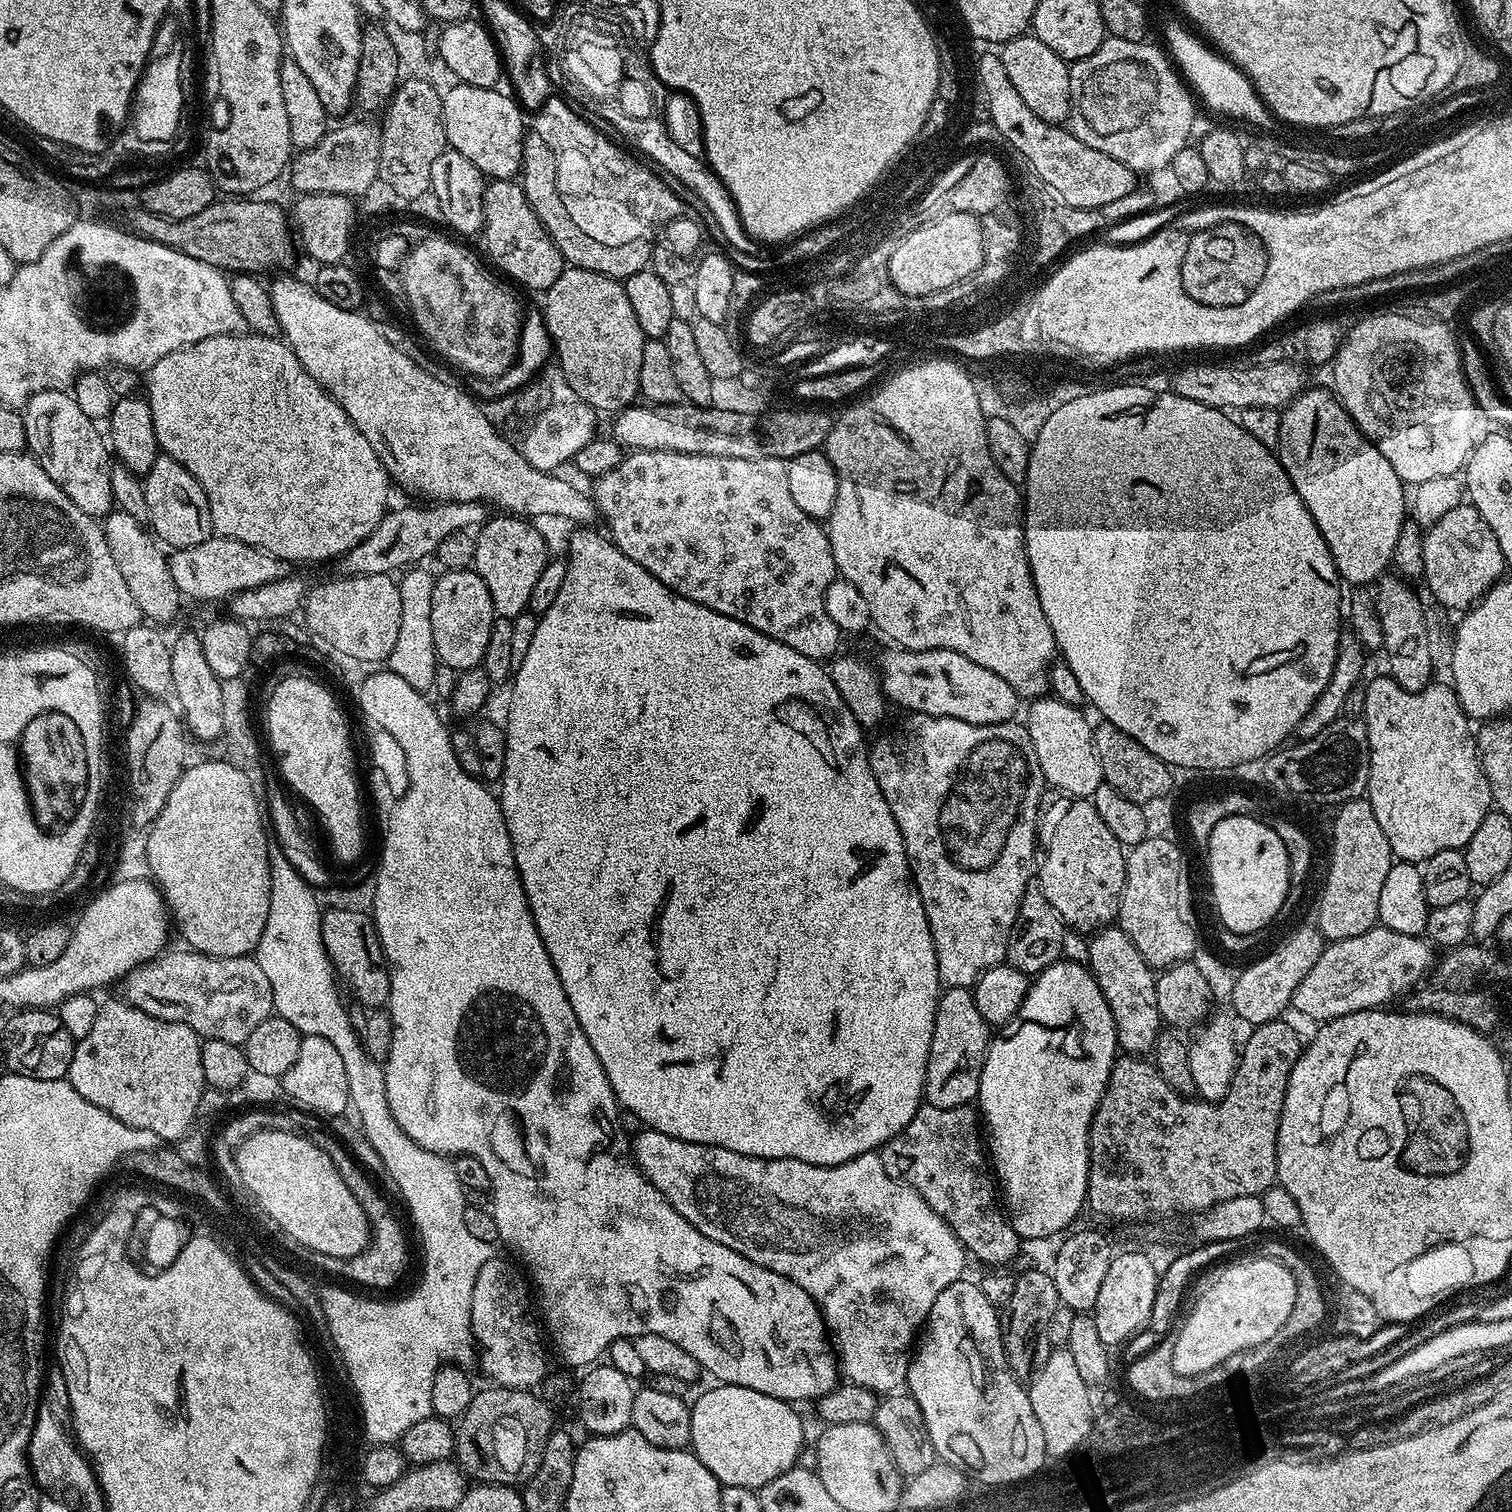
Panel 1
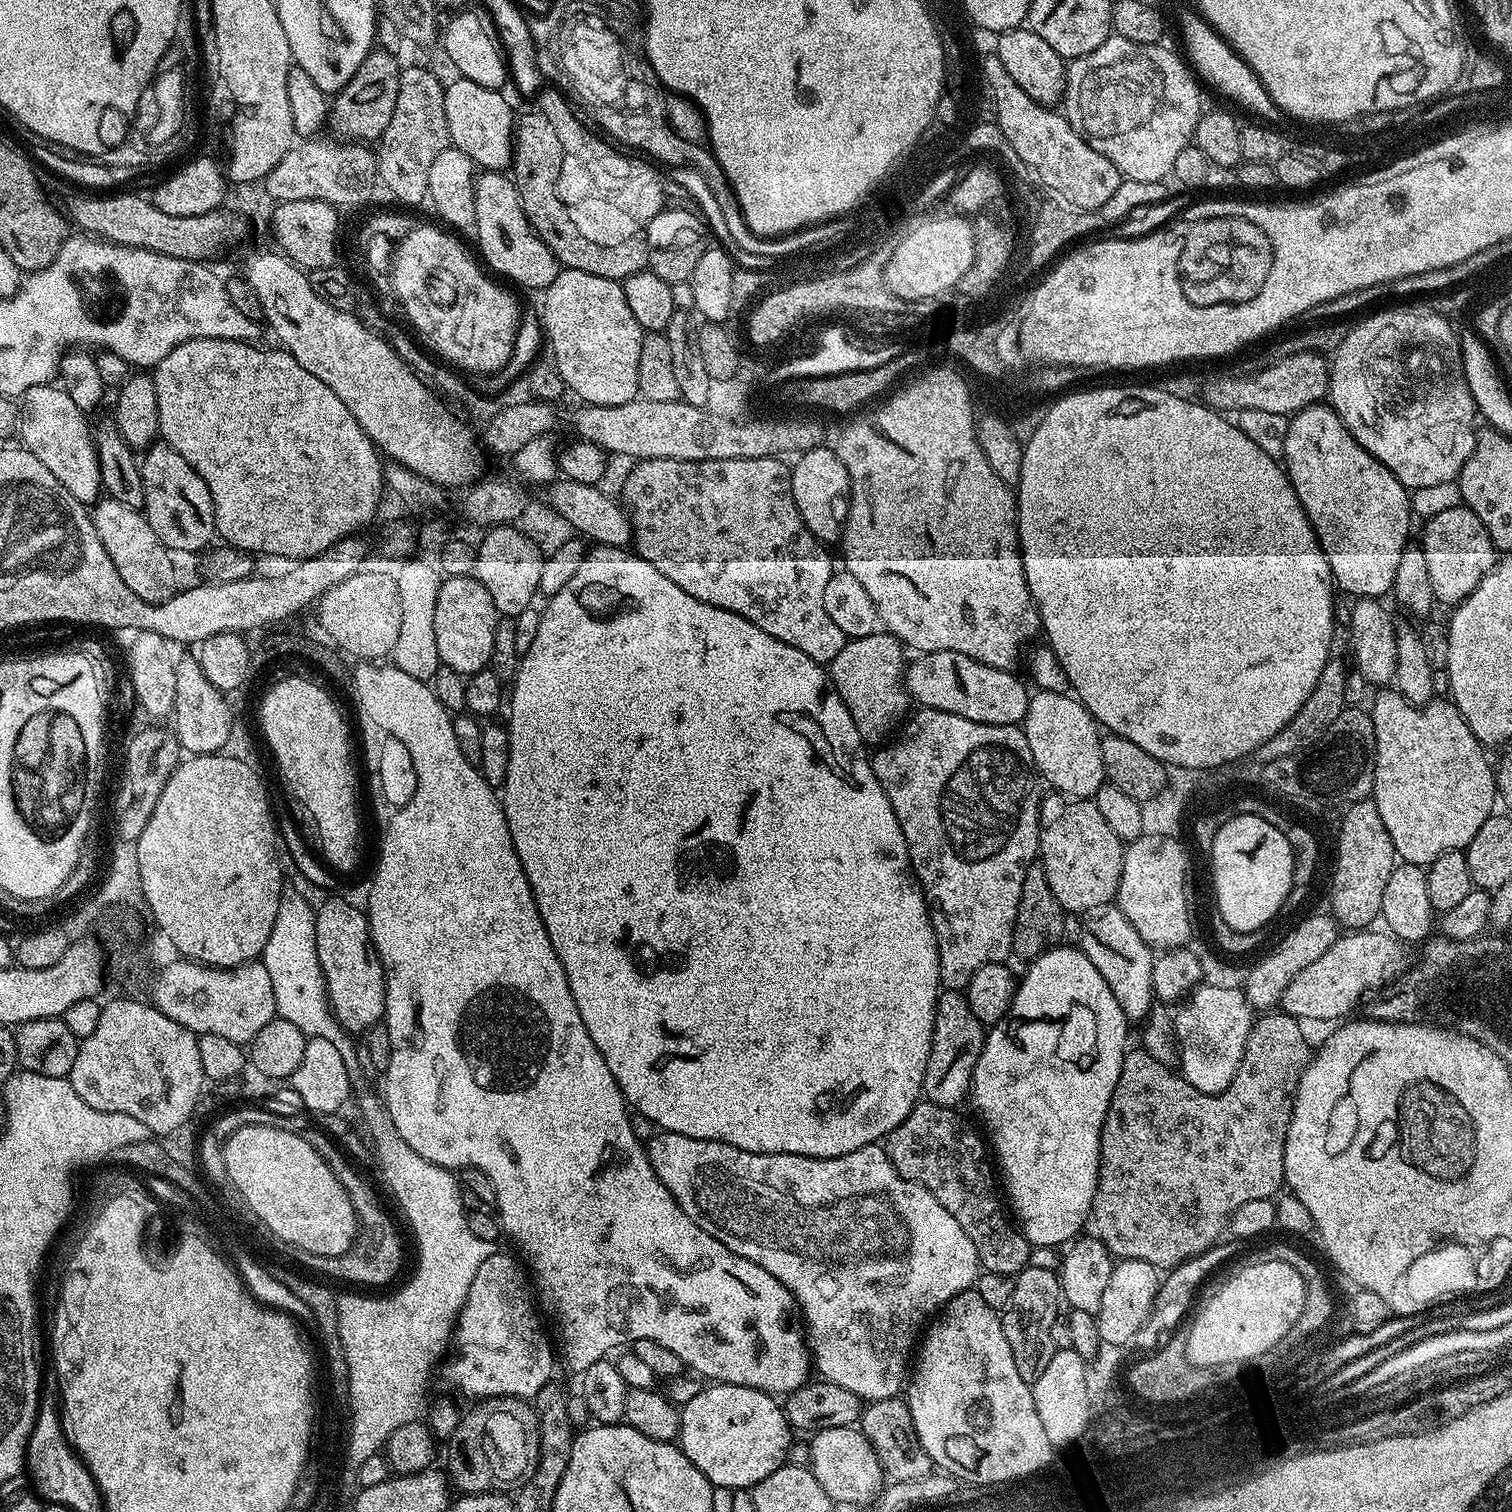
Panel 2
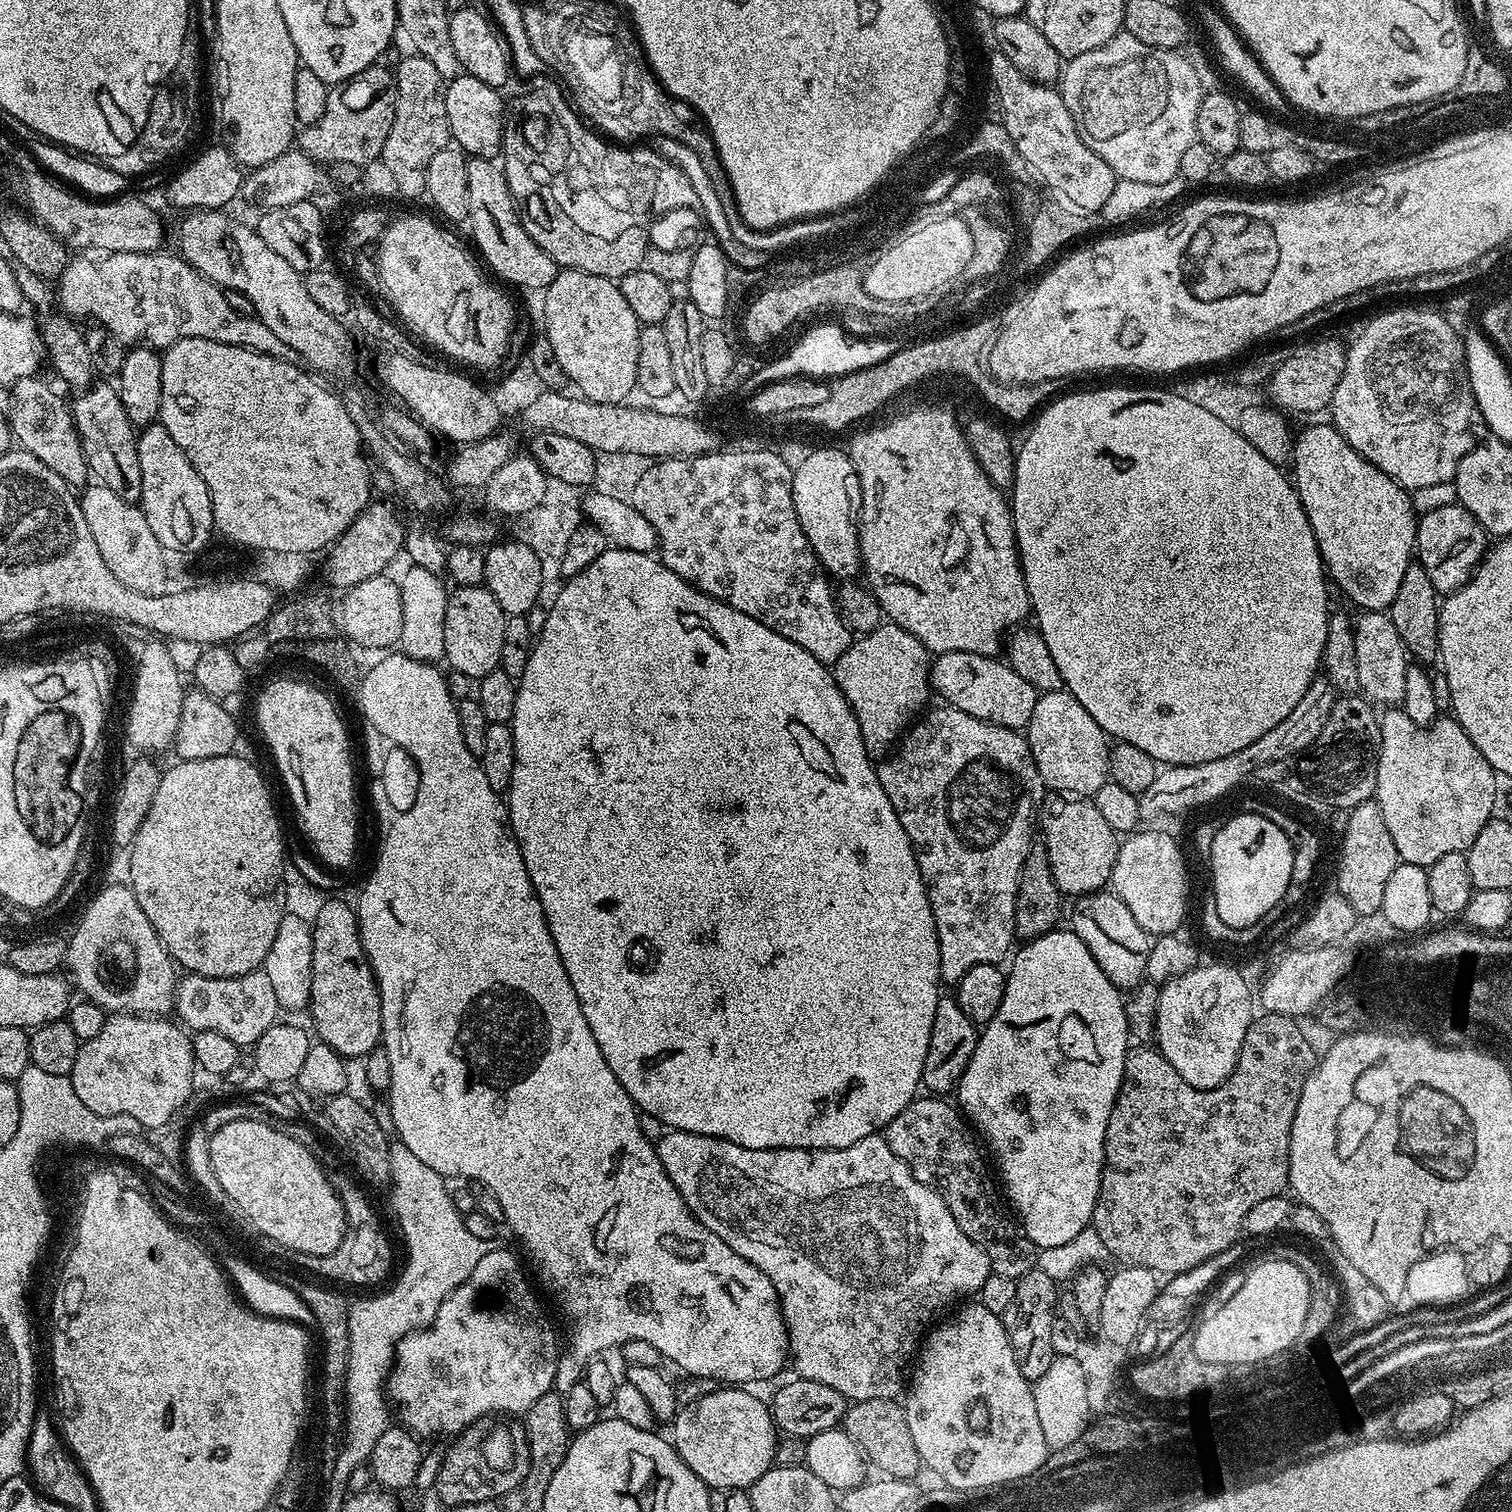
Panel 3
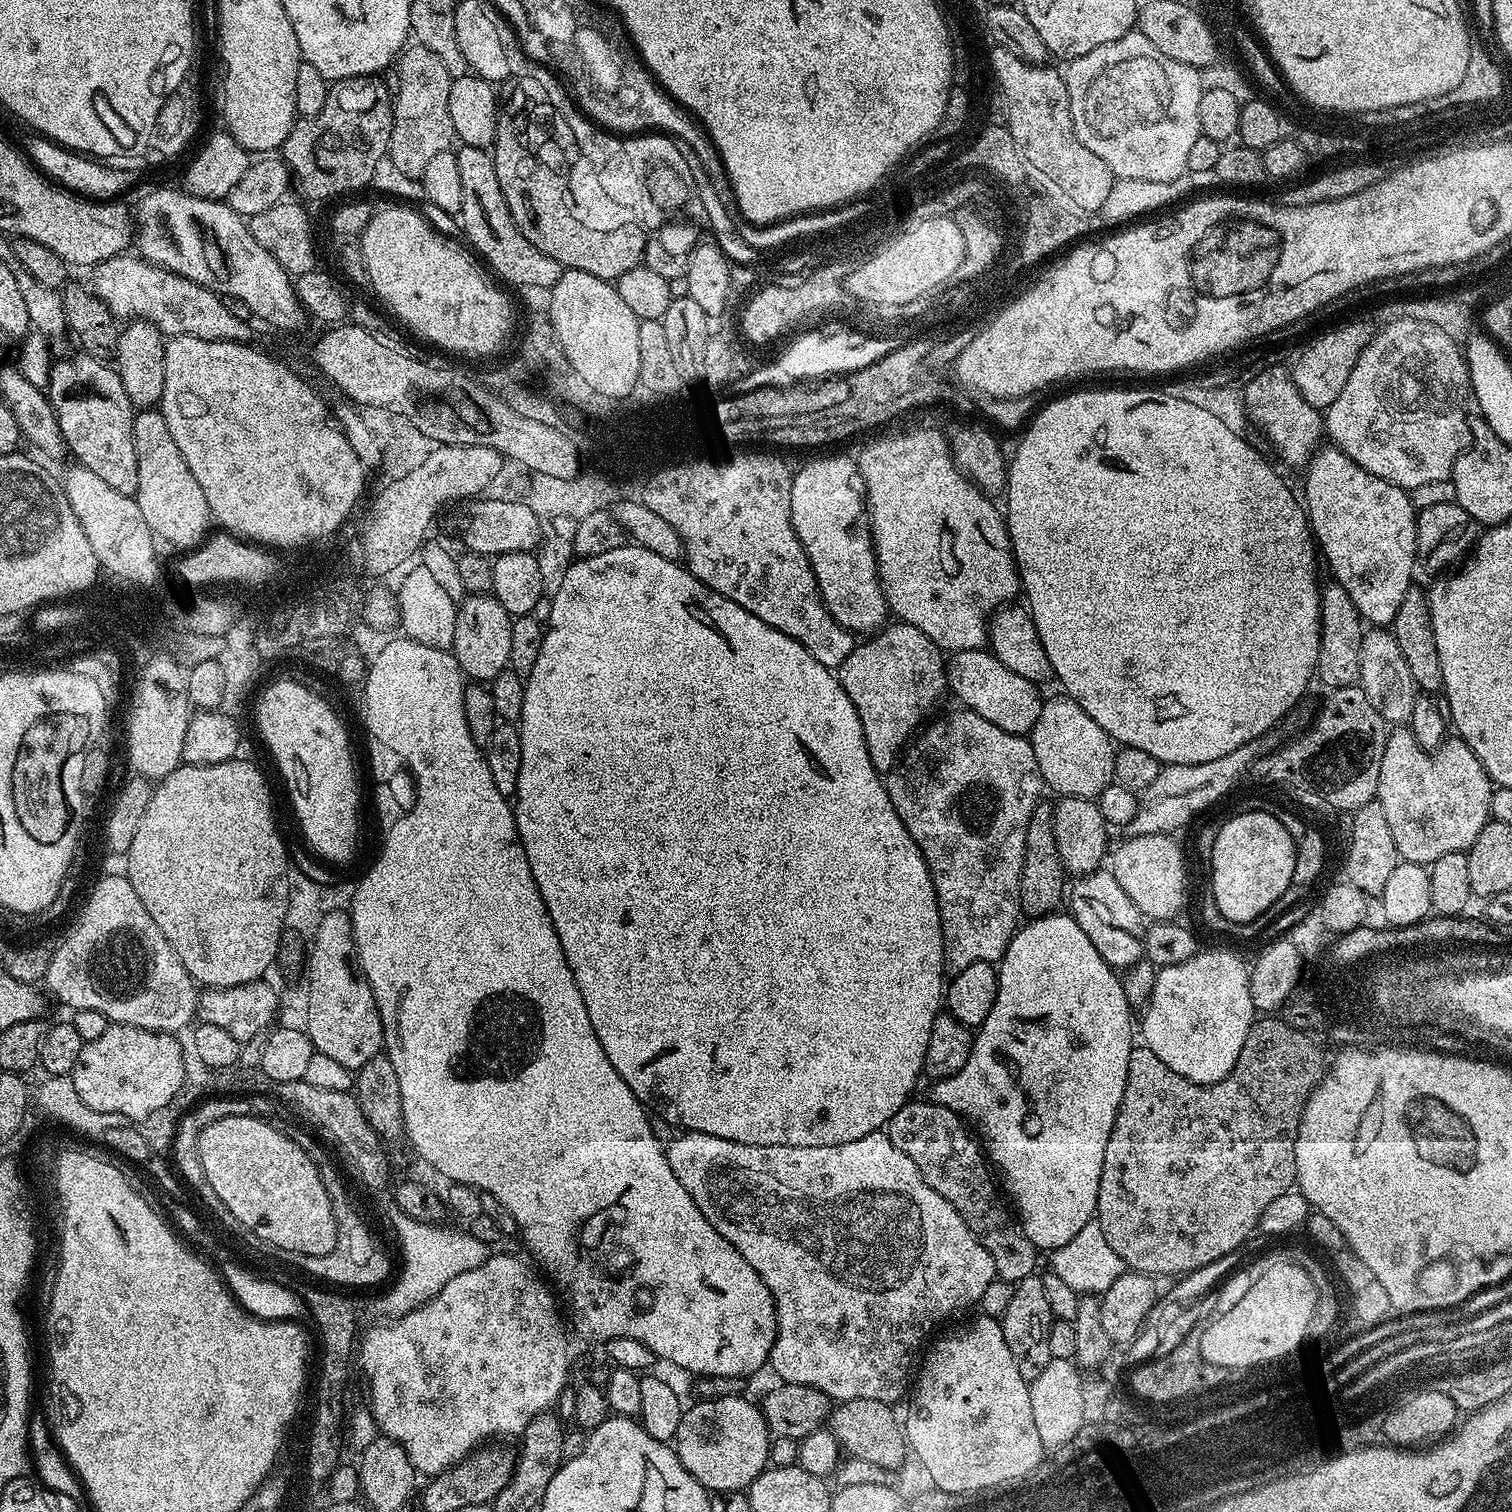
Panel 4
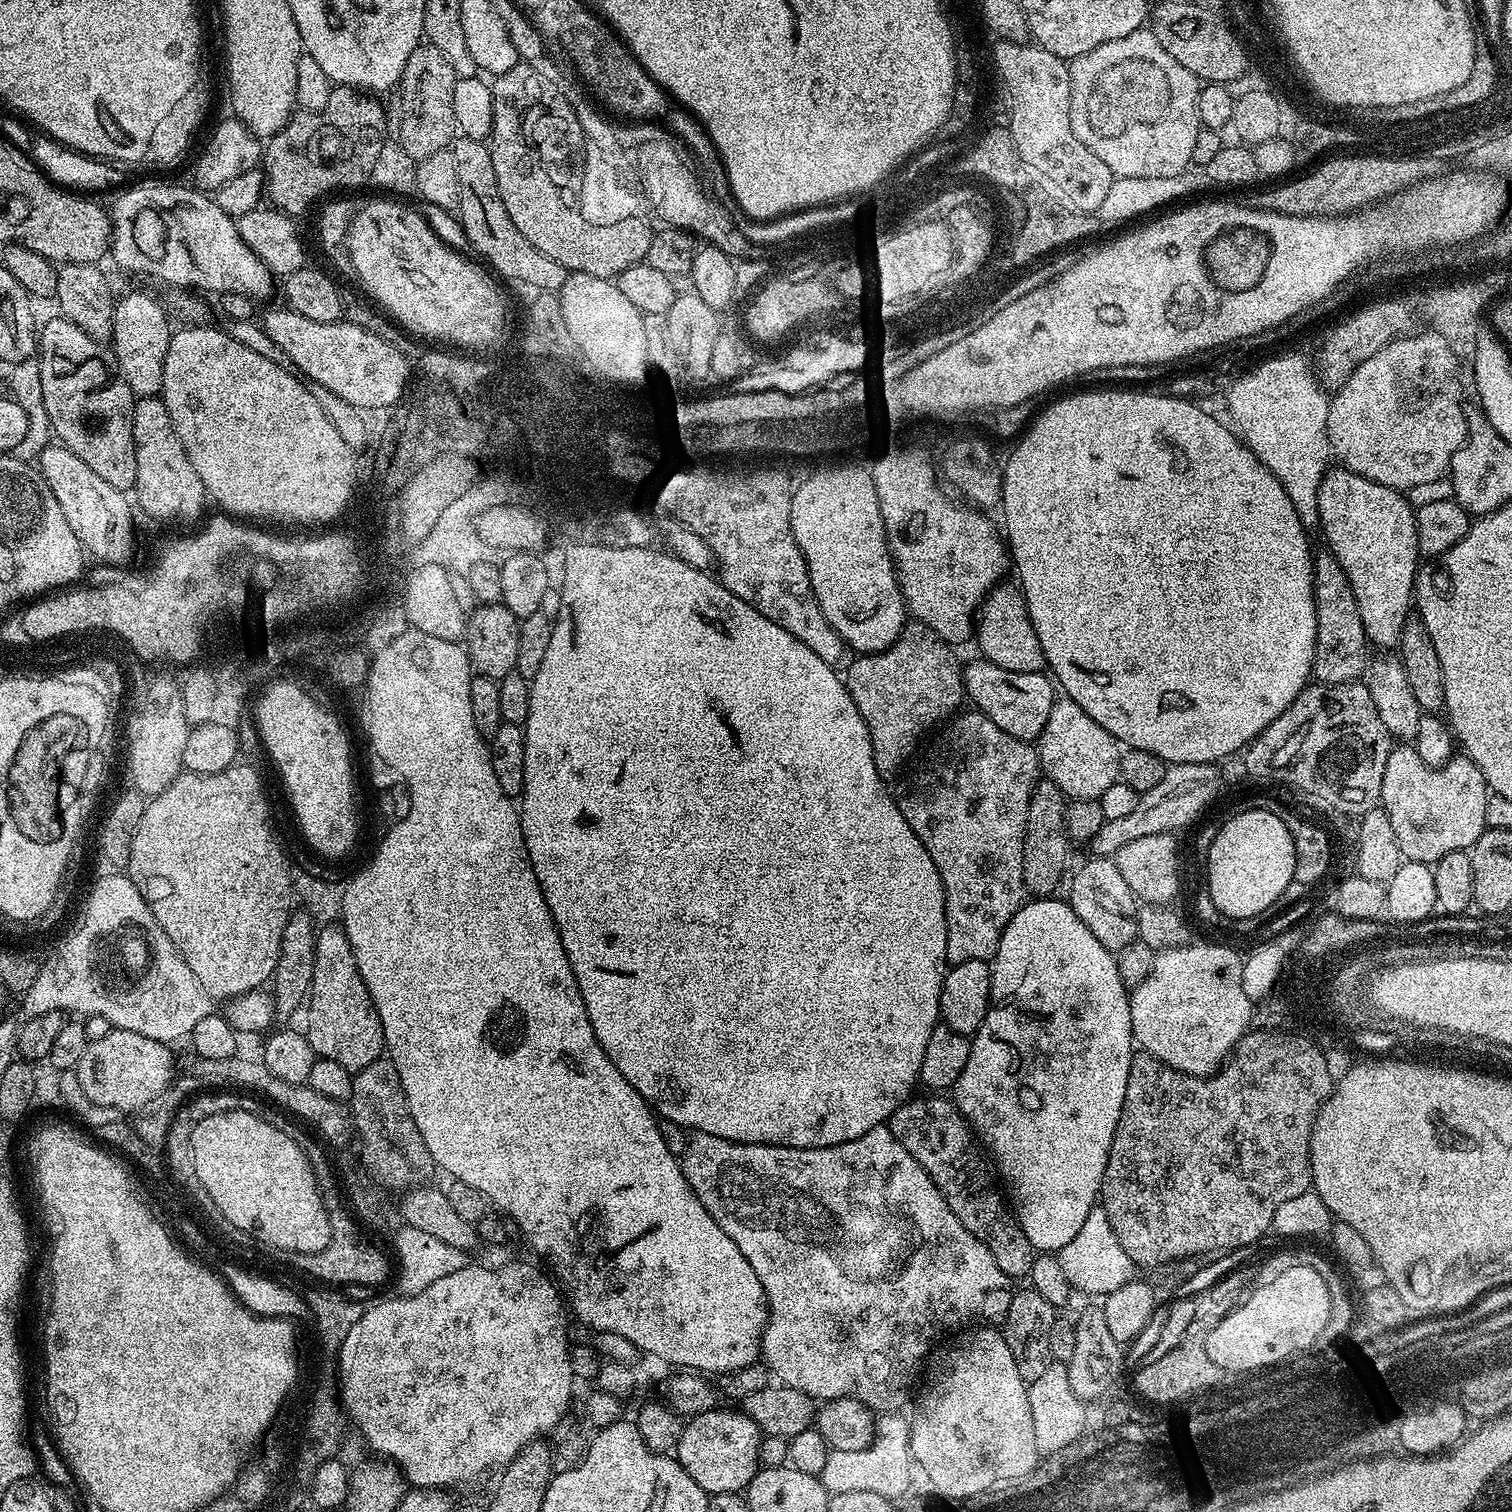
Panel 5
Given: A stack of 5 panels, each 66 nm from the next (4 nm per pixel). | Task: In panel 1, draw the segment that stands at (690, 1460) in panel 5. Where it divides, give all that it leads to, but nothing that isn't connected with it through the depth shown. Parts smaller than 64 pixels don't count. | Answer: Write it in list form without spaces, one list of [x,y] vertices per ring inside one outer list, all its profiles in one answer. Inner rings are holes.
[[[717,1383],[712,1387],[716,1388],[691,1401],[690,1448],[721,1485],[758,1490],[766,1482],[786,1474],[786,1470],[797,1467],[800,1454],[806,1448],[804,1424],[789,1401],[770,1398],[770,1394],[758,1394],[758,1390],[746,1386]]]

